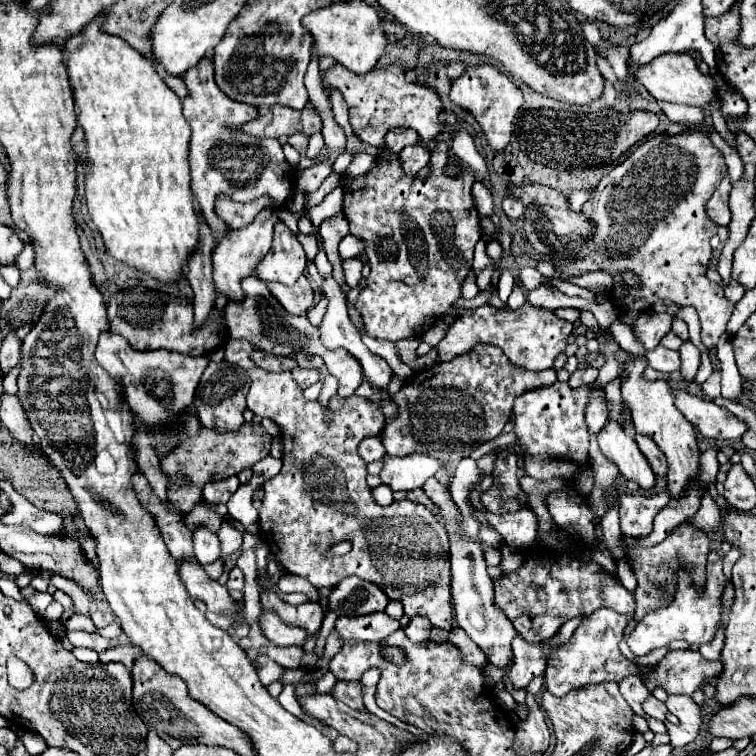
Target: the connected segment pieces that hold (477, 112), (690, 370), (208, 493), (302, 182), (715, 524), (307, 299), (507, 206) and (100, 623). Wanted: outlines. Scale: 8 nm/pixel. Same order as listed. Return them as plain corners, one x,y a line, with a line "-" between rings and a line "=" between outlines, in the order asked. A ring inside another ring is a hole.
477,64
465,68
463,74
451,84
451,100
477,118
489,146
495,152
501,152
507,146
513,132
513,120
523,106
523,92
499,68
493,64
=
687,340
687,342
683,342
679,354
681,354
681,370
679,370
681,378
683,378
683,382
693,382
697,368
699,368
701,352
=
231,476
227,480
219,480
219,482
209,482
205,488
203,488
203,498
209,502
209,504
215,504
215,506
221,506
221,504
227,504
227,500
231,498
231,494
235,494
235,490
239,488
239,478
237,476
=
329,164
311,166
311,168
303,170
303,172
299,172
299,176
297,176
297,186
299,186
301,190
305,190
305,192
315,192
315,190
321,186
321,182
323,182
325,178
329,178
331,174
333,174
333,168
331,168
=
703,496
703,508
699,508
699,516
695,516
695,520
691,520
699,530
705,532
713,532
719,528
721,524
721,508
713,502
711,496
=
301,276
293,286
285,286
279,282
269,282
267,288
277,298
277,302
289,314
305,314
313,306
313,288
305,276
=
505,196
501,206
503,206
503,212
505,212
509,218
523,218
523,210
525,210
525,204
523,204
519,198
513,198
513,196
=
95,610
93,614
91,614
91,620
95,622
95,627
97,630
101,630
101,628
105,628
107,624
111,624
113,622
113,614
111,612
101,612
101,610

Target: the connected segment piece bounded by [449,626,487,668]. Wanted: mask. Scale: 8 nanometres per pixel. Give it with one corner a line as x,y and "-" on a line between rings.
459,626
453,628
453,632
449,634
449,640
463,652
463,660
467,660
475,666
481,666
481,668
487,664
487,658
483,656
483,652
479,652
479,646

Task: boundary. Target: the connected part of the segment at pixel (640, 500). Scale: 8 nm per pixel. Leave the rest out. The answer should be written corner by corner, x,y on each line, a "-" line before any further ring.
623,494
619,498
621,532
625,536
645,536
651,532
651,520
655,512
667,504
669,494

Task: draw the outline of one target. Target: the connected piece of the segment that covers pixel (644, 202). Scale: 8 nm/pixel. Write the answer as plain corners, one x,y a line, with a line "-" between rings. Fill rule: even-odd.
693,126
687,132
667,136
667,134
653,134
641,144
637,144
629,156
617,164
611,172
607,172
599,186
595,188
589,202
585,202
585,212
595,220
595,240
571,240
569,246
573,250
573,264
571,270
563,270
563,274
579,276
587,270
607,270
615,274
615,286
611,290
611,298
619,314
623,310
645,312
655,302
671,300
679,306
693,306
699,314
701,322
701,340
705,348
713,348
717,340
725,334
725,326
731,318
735,304
725,298
723,288
711,282
705,272
711,262
711,236
717,234
717,224
707,216
705,204
719,186
719,182
727,176
727,164
721,154
711,142
713,126
-
619,270
633,270
641,278
639,290
629,290
627,294
619,292
621,276

